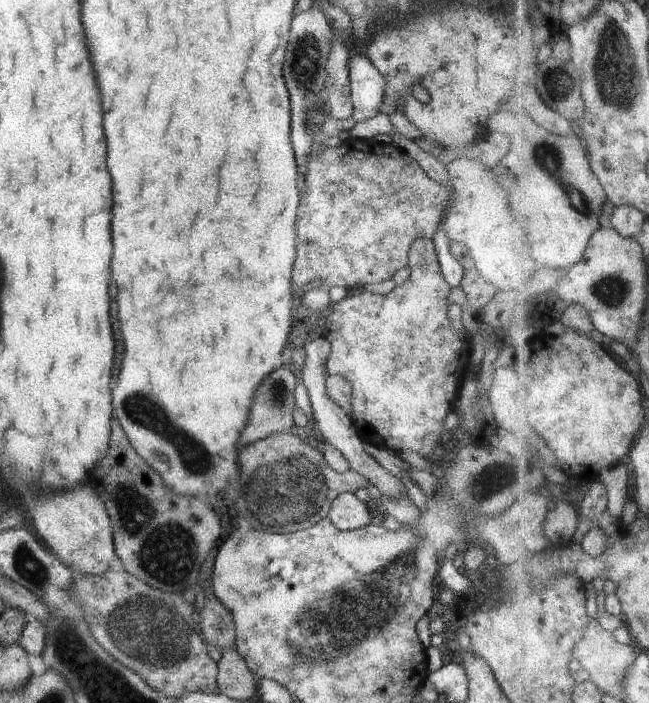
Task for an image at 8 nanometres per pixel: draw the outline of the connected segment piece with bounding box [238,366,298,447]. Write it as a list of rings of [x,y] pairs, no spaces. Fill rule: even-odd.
[[[292,366],[276,368],[276,370],[272,370],[262,380],[262,384],[258,386],[258,390],[254,392],[254,398],[252,398],[248,424],[246,424],[246,428],[242,431],[240,440],[238,440],[240,447],[244,445],[248,446],[252,442],[262,440],[272,434],[278,434],[278,432],[291,432],[295,425],[292,412],[294,412],[294,408],[296,407],[294,394],[296,384],[298,384],[298,380],[296,380],[296,376],[292,373]]]

